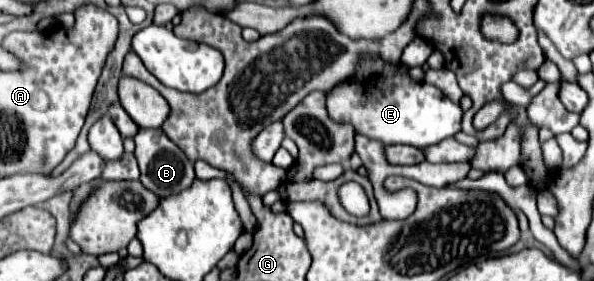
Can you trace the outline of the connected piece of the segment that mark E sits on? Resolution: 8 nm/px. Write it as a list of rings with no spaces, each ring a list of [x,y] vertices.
[[[365,57],[355,77],[331,89],[327,109],[333,119],[351,123],[357,133],[363,133],[369,139],[383,141],[385,145],[401,143],[421,149],[457,135],[463,121],[461,105],[447,99],[437,87],[411,81],[407,67],[403,65],[387,65],[371,57]]]

